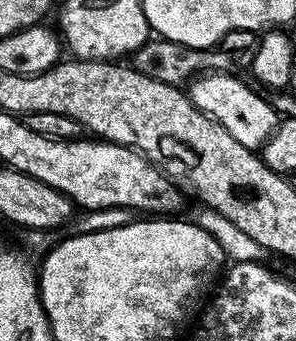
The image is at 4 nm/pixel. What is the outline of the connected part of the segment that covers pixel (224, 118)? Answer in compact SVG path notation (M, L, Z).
M219 71L216 73L203 73L191 80L188 85L188 96L190 102L199 109L201 113L206 113L236 143L244 143L244 147L258 151L266 144L266 141L274 134L274 129L278 126L280 114L274 110L273 104L269 100L265 101L257 88L249 89L238 77L233 77L233 72Z

